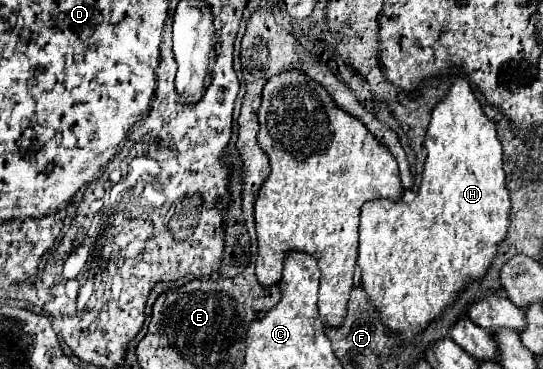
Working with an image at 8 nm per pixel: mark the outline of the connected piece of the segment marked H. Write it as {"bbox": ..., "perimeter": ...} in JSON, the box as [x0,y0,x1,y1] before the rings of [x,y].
{"bbox":[359,76,511,336],"perimeter":[[[457,76],[451,84],[451,88],[447,90],[447,94],[441,98],[439,104],[435,104],[433,112],[431,112],[431,120],[429,120],[429,128],[427,128],[427,134],[425,134],[425,148],[427,148],[427,160],[425,160],[425,166],[423,166],[423,178],[421,178],[421,184],[419,184],[419,190],[413,198],[413,202],[405,204],[405,200],[389,200],[389,198],[379,198],[379,200],[371,200],[371,202],[365,202],[363,208],[361,208],[361,226],[359,226],[359,268],[361,268],[361,284],[367,292],[367,296],[373,300],[373,304],[377,306],[379,314],[381,314],[381,320],[383,324],[391,330],[391,332],[397,332],[401,336],[415,336],[417,332],[421,332],[435,316],[441,314],[441,310],[445,306],[449,306],[457,292],[465,288],[465,284],[469,280],[475,280],[475,278],[481,278],[493,256],[495,256],[495,250],[497,250],[497,244],[505,238],[507,234],[507,228],[509,228],[509,208],[511,208],[511,202],[509,202],[509,194],[507,194],[507,188],[505,188],[505,172],[503,172],[503,152],[501,152],[501,142],[497,138],[497,128],[495,128],[495,122],[489,120],[479,104],[479,100],[475,98],[469,82],[461,76]]]}

